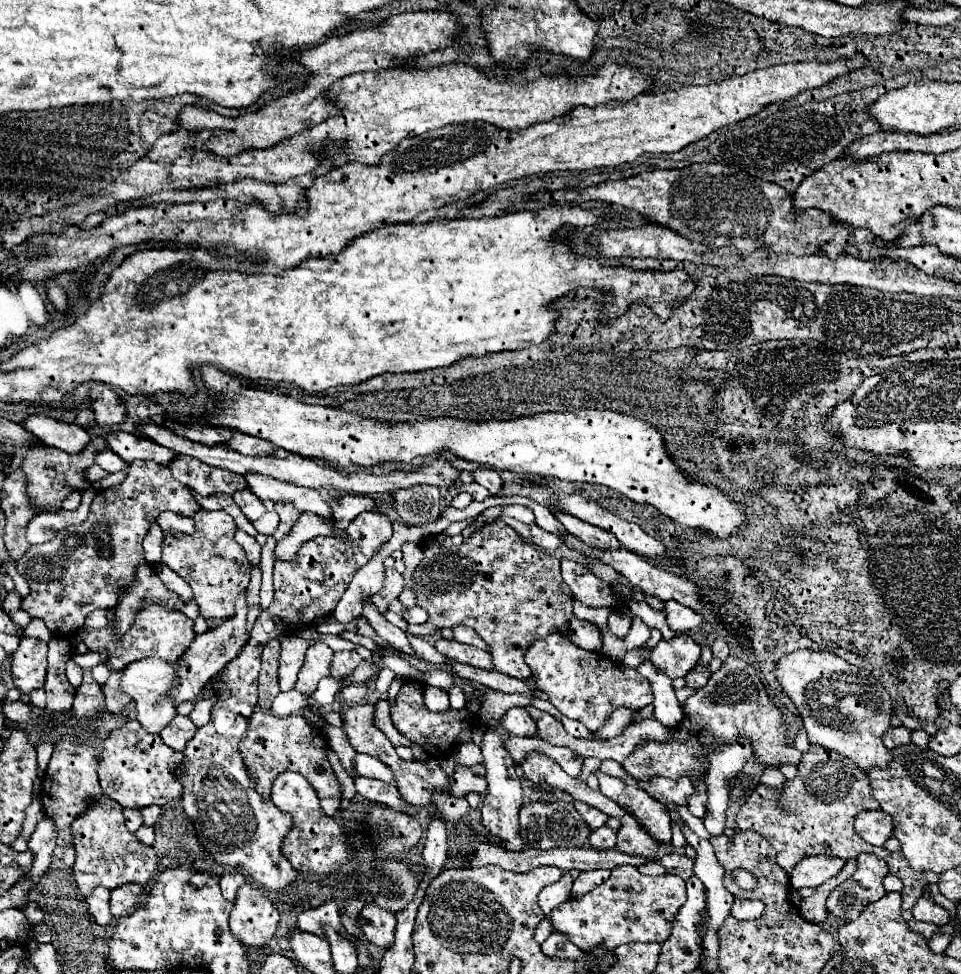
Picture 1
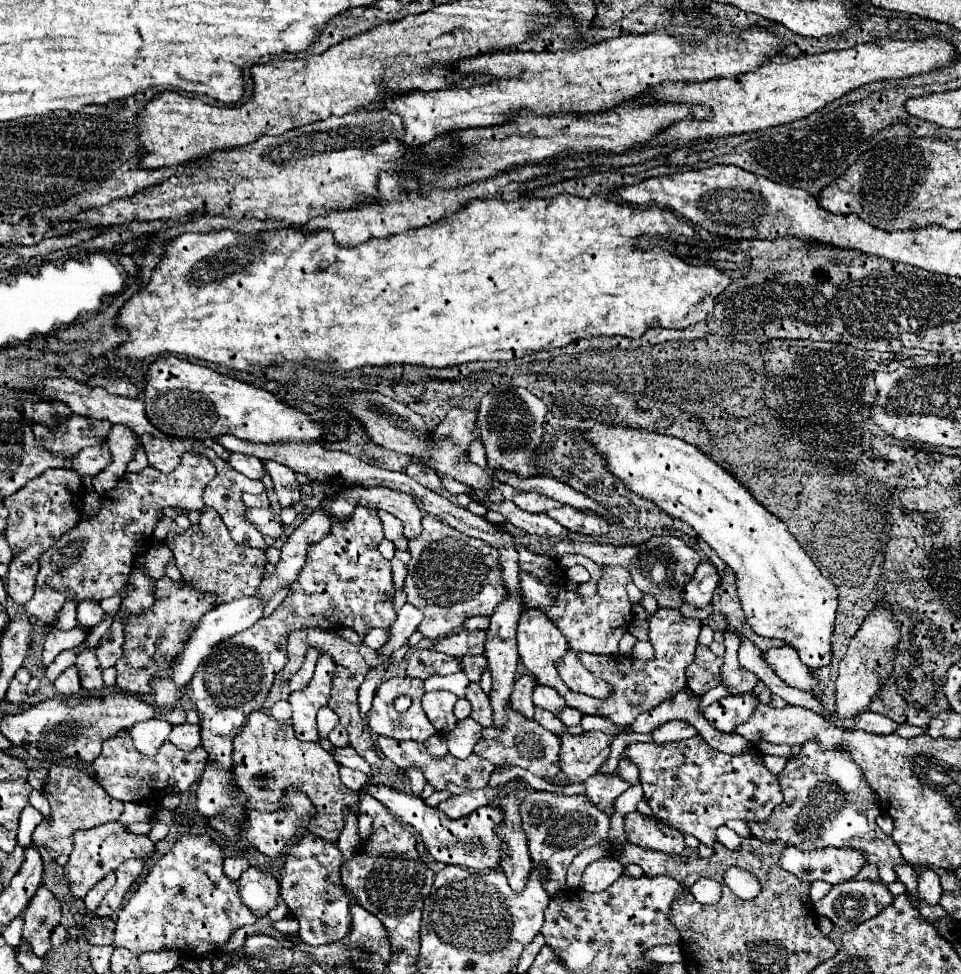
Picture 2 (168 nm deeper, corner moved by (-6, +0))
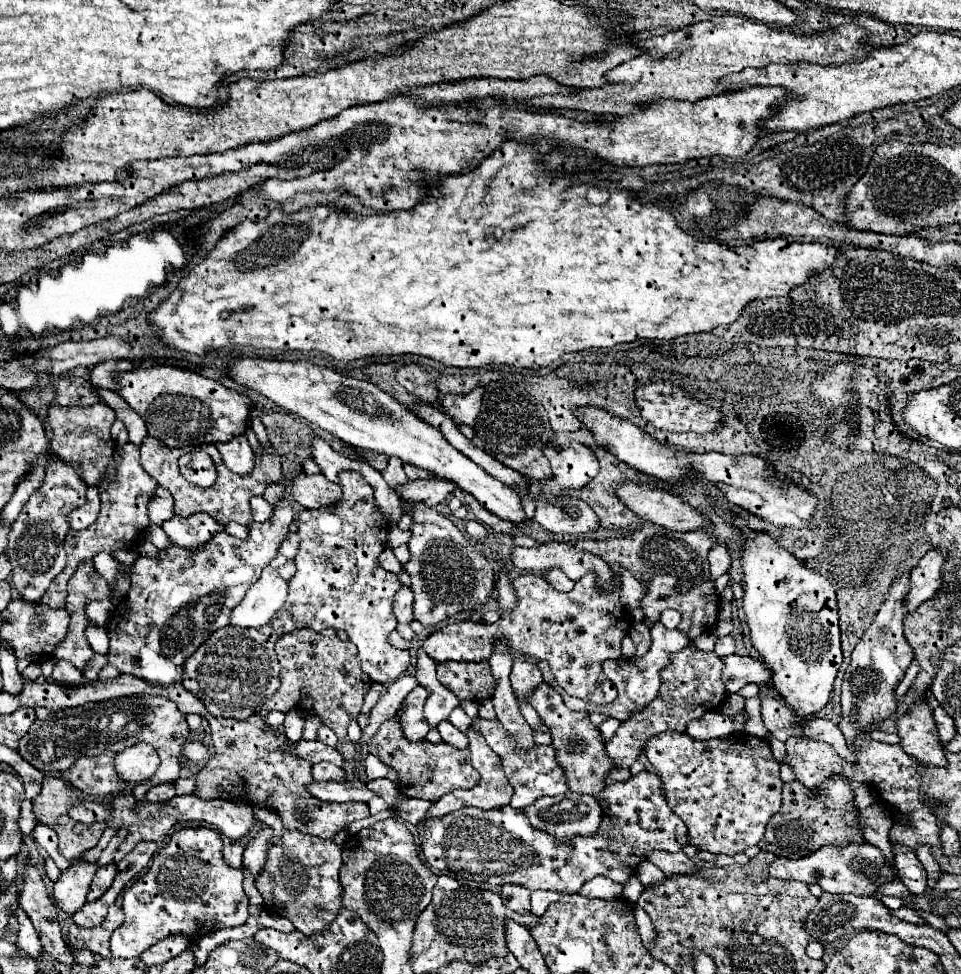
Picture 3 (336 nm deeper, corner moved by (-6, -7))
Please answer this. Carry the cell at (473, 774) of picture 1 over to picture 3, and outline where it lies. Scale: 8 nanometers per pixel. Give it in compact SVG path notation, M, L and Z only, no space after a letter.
M400 712L394 718L382 722L374 740L370 740L370 752L376 754L386 766L396 770L398 774L396 786L410 798L436 802L446 792L452 792L456 788L474 788L474 784L478 784L478 772L472 768L470 752L466 748L460 750L446 742L432 744L428 740L422 742L406 740L400 728Z

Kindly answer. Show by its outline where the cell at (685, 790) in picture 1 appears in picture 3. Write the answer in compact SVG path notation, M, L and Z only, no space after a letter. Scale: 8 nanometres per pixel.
M666 730L648 740L646 756L660 772L660 780L666 786L666 802L670 804L670 810L682 818L682 822L688 826L690 832L690 844L700 850L726 856L744 852L746 848L756 846L762 840L768 820L780 810L782 802L780 764L774 760L766 738L736 732L726 738L694 740L688 734Z

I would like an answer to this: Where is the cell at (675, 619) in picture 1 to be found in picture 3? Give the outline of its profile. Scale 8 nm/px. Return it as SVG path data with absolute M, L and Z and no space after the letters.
M718 542L712 546L710 554L708 554L708 560L710 560L710 572L712 572L712 578L716 580L720 574L728 572L730 564L732 564L732 556L730 556L730 550L724 542Z

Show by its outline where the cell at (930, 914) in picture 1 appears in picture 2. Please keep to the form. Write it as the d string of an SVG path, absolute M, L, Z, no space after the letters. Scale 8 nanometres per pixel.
M926 869L918 875L918 899L924 901L926 905L938 905L942 897L942 887L940 887L940 877Z

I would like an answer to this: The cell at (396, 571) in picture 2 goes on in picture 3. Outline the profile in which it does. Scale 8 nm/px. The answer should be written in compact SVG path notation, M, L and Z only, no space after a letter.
M386 548L386 550L380 554L380 564L382 564L386 570L394 572L394 574L398 574L398 572L402 570L402 564L396 560L392 548Z

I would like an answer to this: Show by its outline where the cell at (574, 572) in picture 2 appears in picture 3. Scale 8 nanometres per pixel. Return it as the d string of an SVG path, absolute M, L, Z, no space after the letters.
M548 542L532 548L512 548L512 564L522 572L540 572L560 568L570 580L580 580L584 574L602 568L602 593L614 588L613 571L608 564L592 552L578 550L570 542Z

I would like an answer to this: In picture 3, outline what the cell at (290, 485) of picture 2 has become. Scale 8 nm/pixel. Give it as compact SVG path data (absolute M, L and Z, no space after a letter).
M280 500L274 506L274 516L268 522L250 522L248 538L240 540L226 532L216 532L212 540L202 544L200 548L192 546L176 546L170 544L166 550L158 552L158 558L138 556L132 564L130 578L132 588L126 600L120 600L106 624L110 636L110 654L108 660L114 664L122 674L134 674L150 684L170 686L182 680L182 660L198 648L212 632L230 624L232 610L240 604L246 590L258 580L264 566L278 554L278 546L288 536L288 526L292 522L292 506L288 500Z

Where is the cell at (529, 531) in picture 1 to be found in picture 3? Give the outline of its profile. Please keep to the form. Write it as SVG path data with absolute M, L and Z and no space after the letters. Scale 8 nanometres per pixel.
M644 524L636 532L624 538L608 540L578 540L575 548L596 552L610 566L620 564L630 570L636 578L648 584L648 592L642 600L642 610L650 622L656 622L666 608L678 610L682 614L680 632L688 638L698 638L702 632L716 626L716 586L710 580L708 568L708 550L714 546L716 536L704 530L696 532L674 532L658 528L654 524Z

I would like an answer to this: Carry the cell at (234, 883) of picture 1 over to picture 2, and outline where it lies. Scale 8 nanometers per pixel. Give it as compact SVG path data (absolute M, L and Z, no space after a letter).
M226 857L224 859L224 873L230 877L230 881L238 881L240 875L248 869L248 861L244 857Z

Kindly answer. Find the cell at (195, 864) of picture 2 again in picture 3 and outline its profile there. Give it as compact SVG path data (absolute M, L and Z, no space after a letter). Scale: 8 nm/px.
M206 826L182 828L172 834L170 842L162 850L158 850L146 874L124 890L122 910L126 914L126 922L112 934L110 950L118 958L138 958L146 948L174 932L186 932L192 940L198 940L220 928L242 926L248 918L248 904L248 896L242 890L242 870L228 866L222 858L220 832Z

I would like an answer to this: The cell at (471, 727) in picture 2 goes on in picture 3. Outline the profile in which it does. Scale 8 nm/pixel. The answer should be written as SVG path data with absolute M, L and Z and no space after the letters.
M444 720L442 724L438 724L436 730L440 732L440 736L442 736L444 742L450 742L452 746L458 746L458 748L466 748L464 732L460 732L460 730L458 730L456 726L452 726L448 720Z

